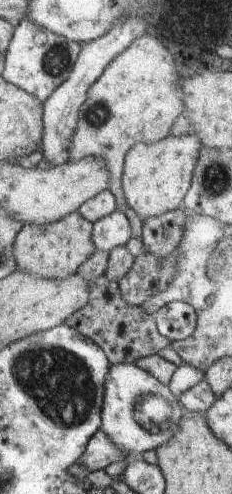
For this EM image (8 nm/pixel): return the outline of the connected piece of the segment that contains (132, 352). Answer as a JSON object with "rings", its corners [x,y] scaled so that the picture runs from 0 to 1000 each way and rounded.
{"rings":[[[457,557],[392,573],[388,613],[328,632],[289,654],[401,686],[461,715],[483,737],[586,735],[603,725],[681,717],[694,706],[754,694],[685,668],[668,632],[647,634],[612,619],[565,615],[530,599],[513,567]]]}

